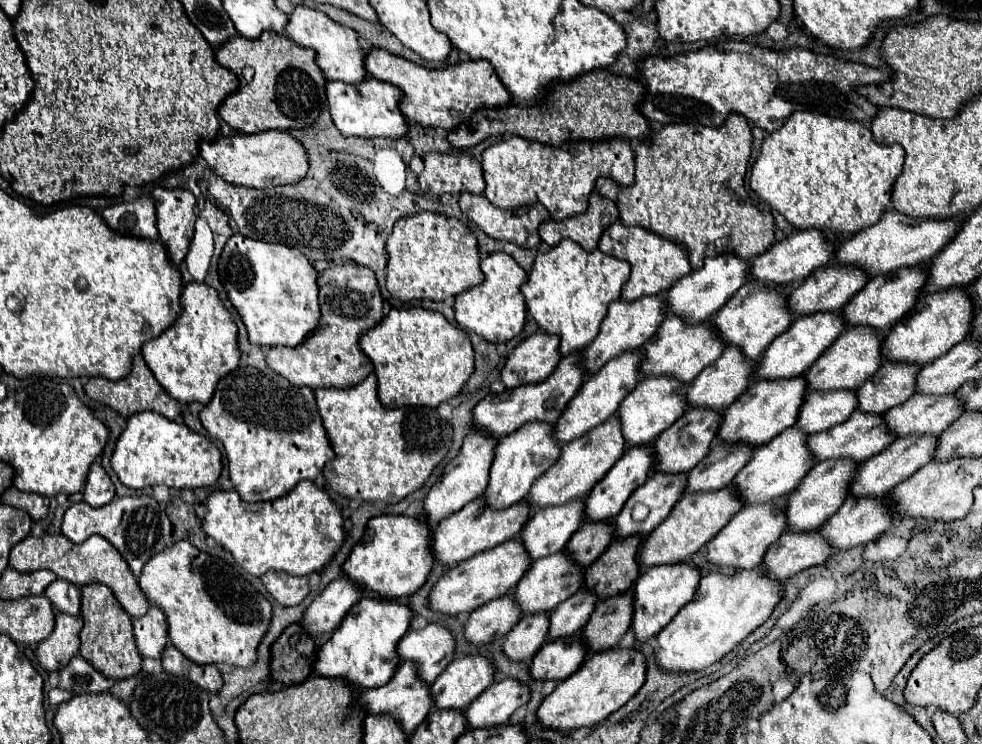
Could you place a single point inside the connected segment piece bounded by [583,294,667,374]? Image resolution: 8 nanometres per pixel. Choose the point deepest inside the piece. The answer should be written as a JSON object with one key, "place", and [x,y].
{"place":[628,325]}

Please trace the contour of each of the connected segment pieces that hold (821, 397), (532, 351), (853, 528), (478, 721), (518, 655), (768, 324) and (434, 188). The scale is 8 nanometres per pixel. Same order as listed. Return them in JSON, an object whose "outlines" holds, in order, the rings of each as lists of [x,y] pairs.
{"outlines":[[[[809,390],[801,406],[797,426],[807,432],[823,432],[845,422],[855,410],[855,390],[831,390],[831,394],[815,394]]],[[[535,332],[525,338],[507,358],[501,380],[507,388],[543,382],[559,364],[559,338],[555,334]]],[[[847,498],[819,532],[835,550],[847,550],[877,540],[893,524],[895,518],[883,510],[883,498],[863,498],[863,502]]],[[[505,678],[489,686],[465,710],[471,728],[491,728],[507,724],[509,716],[531,698],[531,688],[515,678]]],[[[525,614],[519,624],[505,636],[503,650],[511,660],[531,662],[547,640],[549,614]]],[[[745,282],[745,286],[731,296],[731,300],[713,316],[713,326],[727,346],[739,346],[743,352],[757,360],[763,350],[793,322],[793,312],[787,304],[789,290],[763,290],[763,286],[755,286],[755,282]]],[[[467,150],[453,154],[427,152],[423,164],[425,168],[417,178],[421,192],[429,192],[435,196],[459,194],[463,190],[481,194],[485,188],[481,164]]]]}

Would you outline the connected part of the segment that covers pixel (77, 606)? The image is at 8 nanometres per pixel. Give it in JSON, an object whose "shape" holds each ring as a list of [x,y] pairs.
{"shape":[[[55,580],[47,590],[45,596],[53,602],[53,606],[61,612],[67,612],[71,616],[79,616],[81,612],[81,588],[67,582],[67,580]]]}

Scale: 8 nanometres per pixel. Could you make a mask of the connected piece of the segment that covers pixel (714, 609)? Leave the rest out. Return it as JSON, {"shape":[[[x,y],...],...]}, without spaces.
{"shape":[[[761,564],[751,570],[737,570],[733,576],[711,572],[701,578],[699,590],[677,616],[659,632],[657,662],[667,672],[703,670],[731,652],[743,638],[761,626],[783,598],[783,580],[771,578]]]}

